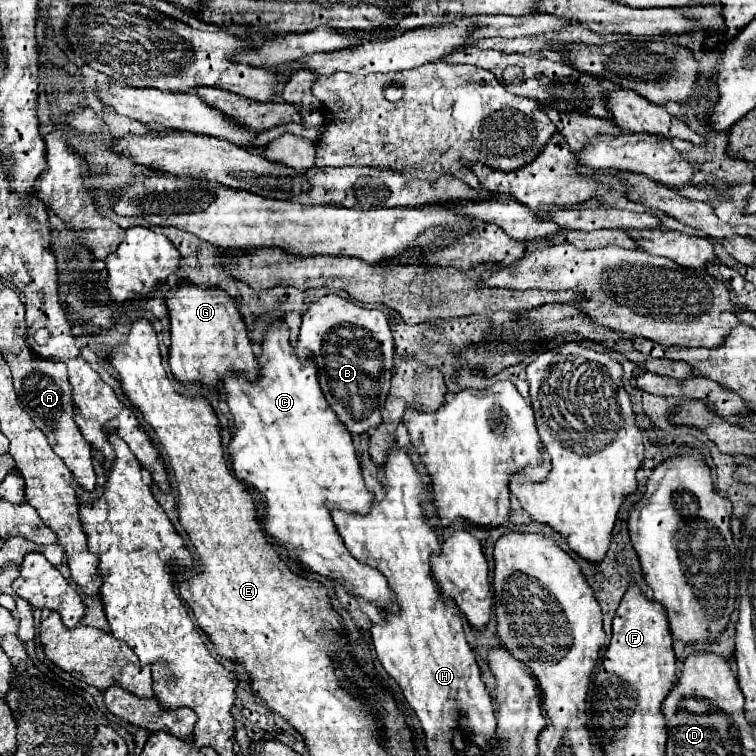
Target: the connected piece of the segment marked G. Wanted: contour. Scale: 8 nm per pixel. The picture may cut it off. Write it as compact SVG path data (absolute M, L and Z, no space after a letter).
M175 285L165 297L171 321L169 365L173 375L187 383L205 383L217 389L219 381L229 371L255 377L259 367L247 337L247 329L235 301L221 289L201 289L201 285Z

